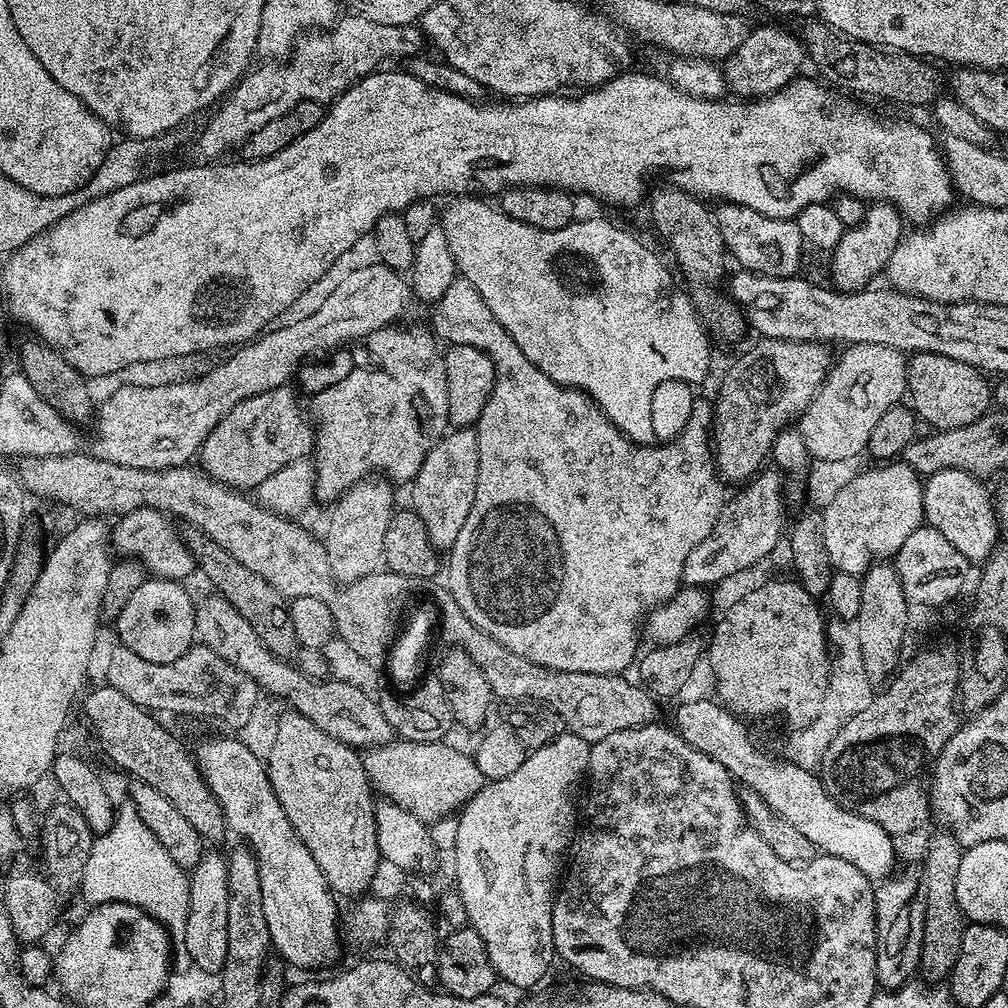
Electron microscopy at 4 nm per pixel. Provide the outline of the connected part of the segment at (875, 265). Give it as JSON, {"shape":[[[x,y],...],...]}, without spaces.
{"shape":[[[876,202],[867,207],[863,222],[854,228],[846,228],[842,240],[832,251],[832,278],[835,289],[856,292],[871,285],[874,276],[879,273],[881,275],[887,269],[894,250],[903,239],[902,226],[904,227],[903,216],[892,204]]]}

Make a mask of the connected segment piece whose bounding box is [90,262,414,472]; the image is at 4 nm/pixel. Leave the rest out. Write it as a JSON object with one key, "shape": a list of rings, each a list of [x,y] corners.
{"shape":[[[381,262],[373,263],[346,273],[333,286],[332,293],[309,316],[304,316],[293,324],[281,323],[276,326],[281,328],[273,327],[256,339],[239,345],[231,353],[233,356],[229,360],[214,365],[205,376],[200,376],[197,380],[184,380],[181,384],[152,384],[149,388],[144,384],[124,384],[117,392],[110,393],[101,404],[99,401],[94,412],[96,437],[92,440],[91,455],[106,462],[114,462],[118,466],[138,470],[157,472],[185,467],[191,461],[188,459],[191,456],[193,459],[199,453],[210,430],[214,430],[214,426],[218,426],[218,422],[222,422],[222,418],[226,418],[226,414],[230,414],[230,410],[234,410],[238,402],[254,398],[254,394],[262,394],[266,390],[285,387],[289,383],[288,379],[303,366],[304,360],[316,360],[351,340],[367,341],[384,328],[393,327],[399,321],[396,319],[407,310],[408,303],[413,303],[414,293],[409,281],[399,271],[388,268]]]}

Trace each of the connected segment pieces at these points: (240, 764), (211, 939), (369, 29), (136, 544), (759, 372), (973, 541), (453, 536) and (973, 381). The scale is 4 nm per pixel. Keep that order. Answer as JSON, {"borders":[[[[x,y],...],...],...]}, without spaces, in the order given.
{"borders":[[[[228,736],[202,741],[194,748],[194,757],[206,786],[210,786],[214,798],[218,798],[218,806],[222,806],[227,831],[241,836],[244,839],[241,841],[256,855],[262,878],[262,910],[266,914],[266,926],[270,926],[272,948],[280,948],[279,959],[292,968],[324,968],[334,963],[340,956],[340,932],[342,936],[342,916],[336,913],[337,897],[326,878],[321,876],[318,862],[314,862],[310,850],[306,850],[306,842],[302,842],[294,826],[290,826],[290,818],[286,818],[286,810],[282,810],[272,789],[265,761],[261,757],[259,760],[242,741],[231,740]]],[[[212,850],[205,851],[188,881],[190,906],[186,914],[186,934],[182,947],[188,951],[191,967],[212,973],[224,971],[226,962],[226,908],[228,906],[228,861]]],[[[344,15],[330,28],[305,32],[292,45],[290,55],[283,62],[264,62],[261,68],[253,67],[219,105],[220,113],[197,138],[192,148],[195,159],[200,162],[219,161],[223,152],[231,148],[239,149],[256,130],[261,130],[262,126],[276,118],[282,118],[299,103],[309,100],[327,105],[351,88],[361,76],[369,76],[377,71],[383,65],[380,64],[383,60],[391,56],[407,58],[421,51],[422,32],[419,27],[407,24],[390,26],[370,22],[370,18],[365,16]]],[[[156,508],[130,510],[111,525],[111,547],[115,551],[117,548],[121,557],[139,560],[153,577],[177,582],[187,581],[187,576],[197,571],[196,560],[190,554],[181,533],[175,532],[171,523],[173,521]]],[[[763,338],[755,341],[757,344],[753,346],[749,352],[744,352],[732,365],[728,368],[728,373],[724,376],[724,381],[720,384],[720,397],[714,400],[714,419],[710,429],[712,437],[712,447],[716,457],[716,471],[720,473],[720,479],[727,482],[729,485],[737,486],[743,485],[745,482],[757,475],[759,466],[763,460],[767,461],[772,454],[772,447],[774,440],[778,438],[778,434],[783,432],[785,428],[789,427],[793,422],[799,421],[800,417],[807,412],[810,402],[818,394],[818,390],[824,385],[824,381],[828,378],[828,369],[834,363],[833,353],[828,353],[829,350],[823,344],[811,344],[810,342],[790,342],[789,340],[766,340]]],[[[938,470],[938,474],[924,480],[924,519],[927,527],[938,530],[946,537],[954,550],[959,550],[970,562],[983,562],[996,550],[1002,539],[1000,520],[996,517],[993,493],[979,476],[966,474],[966,470]]],[[[458,428],[441,435],[428,451],[422,470],[418,470],[415,480],[411,481],[411,507],[422,518],[426,526],[426,534],[430,534],[430,542],[437,550],[450,550],[462,530],[466,526],[466,514],[470,514],[470,506],[474,506],[474,494],[478,486],[478,438],[472,428]]],[[[913,352],[908,360],[908,391],[907,399],[910,407],[921,421],[929,424],[929,429],[945,432],[958,426],[970,426],[987,416],[994,404],[994,392],[986,381],[985,373],[974,366],[966,366],[966,362],[954,362],[954,358],[946,358],[942,354],[929,352]]]]}

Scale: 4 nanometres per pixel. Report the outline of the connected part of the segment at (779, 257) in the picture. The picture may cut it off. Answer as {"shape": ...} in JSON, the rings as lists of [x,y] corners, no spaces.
{"shape":[[[723,202],[715,205],[714,215],[718,230],[722,230],[722,242],[727,255],[731,259],[733,256],[743,271],[757,272],[774,278],[794,276],[801,271],[800,259],[803,258],[804,252],[806,253],[806,245],[802,234],[798,234],[795,219],[766,218],[766,214],[758,214],[758,210]]]}

